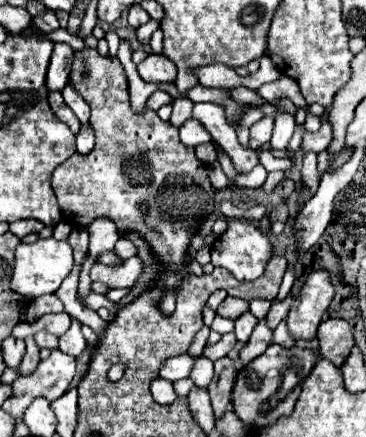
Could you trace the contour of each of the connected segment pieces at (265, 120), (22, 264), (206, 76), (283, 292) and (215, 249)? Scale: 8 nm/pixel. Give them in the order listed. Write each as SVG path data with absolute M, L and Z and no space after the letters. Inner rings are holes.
M266 115L262 117L258 123L254 123L250 127L250 141L248 141L248 149L258 149L264 143L270 141L272 137L272 127L274 127L274 117Z
M50 237L50 239L38 239L36 243L30 243L30 245L20 243L16 247L16 263L14 263L10 287L14 293L28 297L30 301L44 293L56 293L60 283L72 271L72 265L74 265L72 247L66 241L56 241L54 237Z
M208 65L208 67L194 67L192 73L198 77L198 83L204 87L240 87L242 77L228 65Z
M288 264L276 300L285 299L291 292L295 280L295 271L292 265Z
M232 219L232 221L228 221L226 233L216 237L216 241L212 245L212 263L228 269L240 281L254 281L264 273L266 263L272 259L272 255L274 255L272 249L274 249L272 241L268 239L268 235L264 235L260 231L260 227L256 227L248 221Z

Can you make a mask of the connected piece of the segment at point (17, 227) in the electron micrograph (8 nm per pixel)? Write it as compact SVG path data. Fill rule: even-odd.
M20 219L20 221L14 221L10 223L10 231L16 235L16 237L24 237L28 233L38 233L40 229L44 227L42 221L36 221L36 219Z

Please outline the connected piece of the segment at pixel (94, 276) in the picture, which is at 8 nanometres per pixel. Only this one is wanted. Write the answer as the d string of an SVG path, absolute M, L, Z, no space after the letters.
M130 257L124 261L124 265L118 267L104 267L104 265L94 265L90 271L90 278L93 282L100 281L110 285L111 289L132 287L140 275L142 275L142 261L140 257Z

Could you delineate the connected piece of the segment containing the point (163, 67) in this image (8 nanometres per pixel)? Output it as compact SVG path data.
M150 53L140 65L138 65L138 73L144 81L150 81L150 77L172 77L174 69L168 67L168 57L164 55L154 55Z

